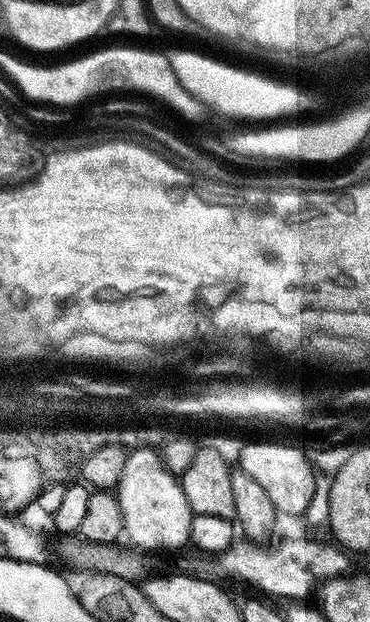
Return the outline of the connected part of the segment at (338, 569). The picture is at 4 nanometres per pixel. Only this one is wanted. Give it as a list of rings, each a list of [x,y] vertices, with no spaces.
[[[286,538],[283,542],[271,541],[269,544],[249,540],[235,541],[222,554],[213,559],[210,570],[215,579],[235,578],[255,586],[263,595],[286,600],[306,600],[321,582],[333,583],[341,579],[350,566],[351,555],[333,541],[317,542],[314,538]]]

